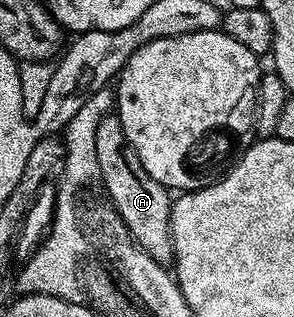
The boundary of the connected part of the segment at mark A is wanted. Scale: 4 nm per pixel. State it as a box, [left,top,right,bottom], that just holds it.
[95,113,173,267]

